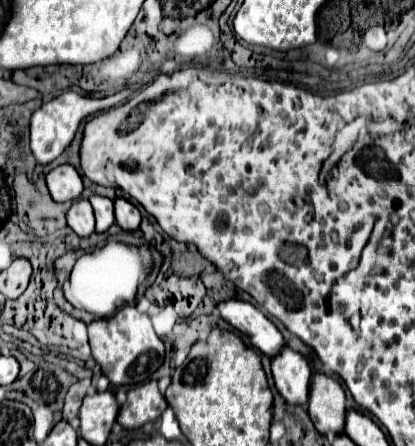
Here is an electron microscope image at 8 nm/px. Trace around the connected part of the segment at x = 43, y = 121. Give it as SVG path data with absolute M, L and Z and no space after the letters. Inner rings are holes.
M121 90L121 92L117 92L113 96L105 96L105 98L85 98L77 92L65 92L57 98L53 98L51 102L43 104L41 108L37 108L31 116L31 150L33 150L35 160L39 164L53 162L73 142L73 138L75 138L75 134L85 118L89 118L95 112L119 106L119 104L127 102L129 96L131 96L131 90Z

